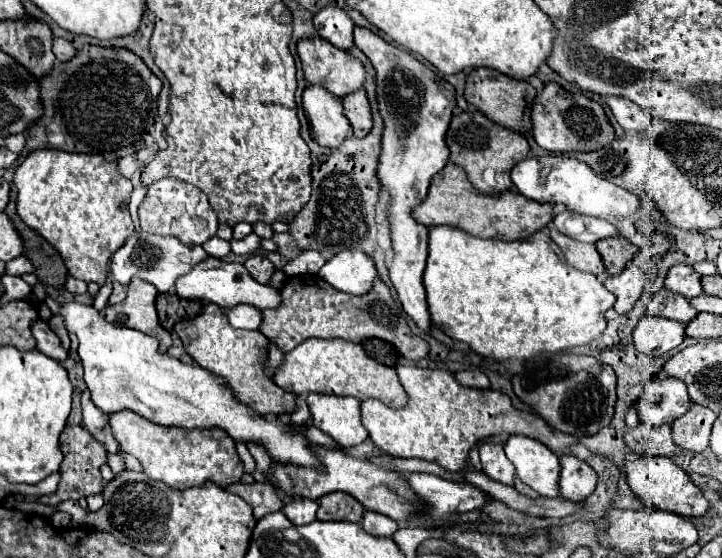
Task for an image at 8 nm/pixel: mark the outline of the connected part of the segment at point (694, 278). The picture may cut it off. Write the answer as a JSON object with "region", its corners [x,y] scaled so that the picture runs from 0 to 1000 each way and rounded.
{"region":[[[939,473],[939,477],[928,480],[928,487],[922,495],[922,516],[936,527],[945,527],[947,534],[961,534],[961,530],[972,527],[970,491],[953,473]]]}

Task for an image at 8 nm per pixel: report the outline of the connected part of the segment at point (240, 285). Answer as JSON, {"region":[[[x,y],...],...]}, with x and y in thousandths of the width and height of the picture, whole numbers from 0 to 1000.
{"region":[[[291,462],[283,466],[277,473],[269,477],[269,484],[252,498],[247,498],[244,505],[244,523],[252,534],[274,534],[274,538],[285,538],[294,541],[305,552],[324,552],[330,545],[346,545],[352,552],[368,556],[368,552],[385,552],[391,534],[388,534],[388,520],[377,516],[377,513],[366,513],[357,509],[346,487],[338,480],[338,473],[330,470],[310,470],[302,462]]]}

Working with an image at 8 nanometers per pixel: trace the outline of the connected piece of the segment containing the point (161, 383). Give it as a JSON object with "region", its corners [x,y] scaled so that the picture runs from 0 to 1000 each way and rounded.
{"region":[[[97,541],[86,548],[86,566],[91,570],[94,591],[108,602],[108,634],[116,652],[119,692],[127,706],[125,717],[141,738],[158,742],[163,735],[183,735],[224,763],[247,767],[302,763],[324,792],[360,796],[382,832],[449,842],[429,803],[429,789],[421,778],[424,760],[407,767],[388,749],[371,753],[357,746],[327,713],[324,699],[310,681],[305,681],[305,674],[291,670],[291,663],[274,652],[260,656],[247,642],[219,631],[219,609],[191,591],[166,588],[147,577],[144,566],[130,556],[130,548]]]}

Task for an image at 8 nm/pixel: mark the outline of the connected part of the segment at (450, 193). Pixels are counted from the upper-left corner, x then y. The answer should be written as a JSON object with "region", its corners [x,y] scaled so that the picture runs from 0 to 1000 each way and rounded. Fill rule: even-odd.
{"region":[[[620,290],[607,312],[598,315],[596,341],[590,362],[579,366],[571,376],[573,391],[590,405],[634,405],[645,412],[648,419],[657,419],[662,427],[687,427],[687,430],[723,430],[737,423],[740,416],[756,409],[767,391],[767,366],[751,366],[742,358],[734,358],[717,344],[693,344],[693,348],[668,348],[662,344],[651,323],[645,319],[645,308],[632,297],[629,290]]]}

